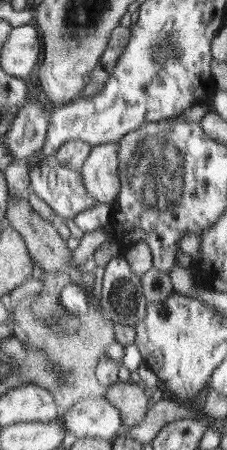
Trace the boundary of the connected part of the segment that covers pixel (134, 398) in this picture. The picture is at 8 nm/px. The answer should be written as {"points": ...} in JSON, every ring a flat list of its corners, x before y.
{"points":[[116,381,106,388,104,397,121,411,122,424,130,428,145,420,148,410,148,396,140,384]]}

